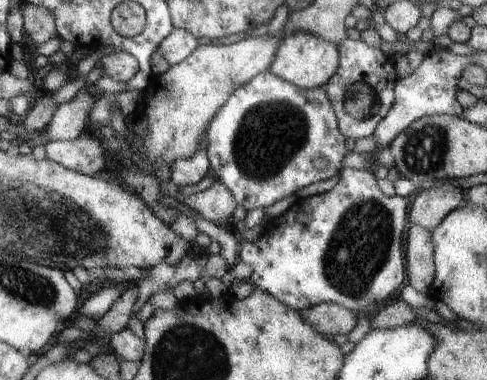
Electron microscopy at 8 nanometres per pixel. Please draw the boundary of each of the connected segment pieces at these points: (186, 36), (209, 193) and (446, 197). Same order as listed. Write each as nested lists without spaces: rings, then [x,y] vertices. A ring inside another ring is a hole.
[[[171,29],[156,46],[157,54],[165,60],[168,66],[181,62],[192,50],[197,48],[197,39],[183,29]]]
[[[216,178],[208,188],[187,196],[181,203],[211,222],[230,218],[236,207],[229,189]]]
[[[441,182],[439,187],[421,189],[411,200],[409,222],[432,231],[451,210],[464,205],[464,189],[450,182]]]

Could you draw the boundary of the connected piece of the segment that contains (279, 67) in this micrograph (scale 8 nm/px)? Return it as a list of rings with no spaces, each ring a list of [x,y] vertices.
[[[293,32],[293,34],[281,38],[268,70],[273,76],[277,76],[297,88],[309,90],[309,88],[324,86],[337,67],[338,52],[335,44],[321,40],[321,38],[307,34],[307,32]]]

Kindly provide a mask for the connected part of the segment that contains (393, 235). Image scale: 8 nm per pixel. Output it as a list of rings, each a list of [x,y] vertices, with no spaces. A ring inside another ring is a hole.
[[[342,168],[338,175],[337,184],[327,192],[298,197],[279,216],[267,220],[256,240],[239,242],[236,255],[252,269],[247,281],[296,311],[320,303],[338,304],[359,313],[364,312],[364,307],[371,302],[375,302],[378,308],[405,278],[401,248],[407,212],[405,200],[399,195],[381,193],[370,171]]]

